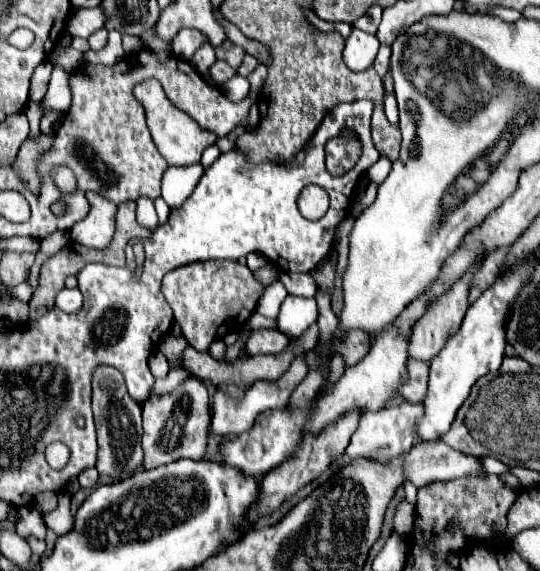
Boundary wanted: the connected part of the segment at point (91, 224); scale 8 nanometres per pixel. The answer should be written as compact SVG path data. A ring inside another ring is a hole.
M85 192L91 210L85 220L77 222L69 230L69 238L87 248L107 248L115 234L115 212L117 206L95 192Z

